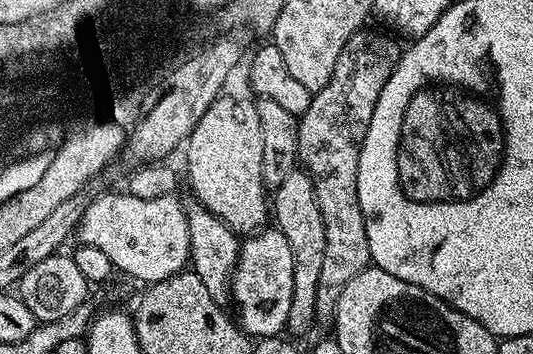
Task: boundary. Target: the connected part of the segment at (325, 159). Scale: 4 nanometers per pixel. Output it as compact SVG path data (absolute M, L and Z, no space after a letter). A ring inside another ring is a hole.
M365 27L359 33L350 35L346 47L342 47L342 55L338 55L338 63L334 63L334 75L330 75L330 83L326 83L322 91L313 93L310 107L306 107L306 111L298 117L298 161L312 176L318 207L326 223L326 260L322 262L322 275L318 279L316 304L316 320L320 323L331 322L335 318L342 287L346 287L354 275L372 265L370 239L366 239L366 219L362 219L362 207L358 207L358 159L366 131L370 127L370 118L374 116L374 107L378 107L378 95L382 95L386 79L390 79L394 67L400 62L402 49L396 46L397 38L384 33L375 33L371 27Z

